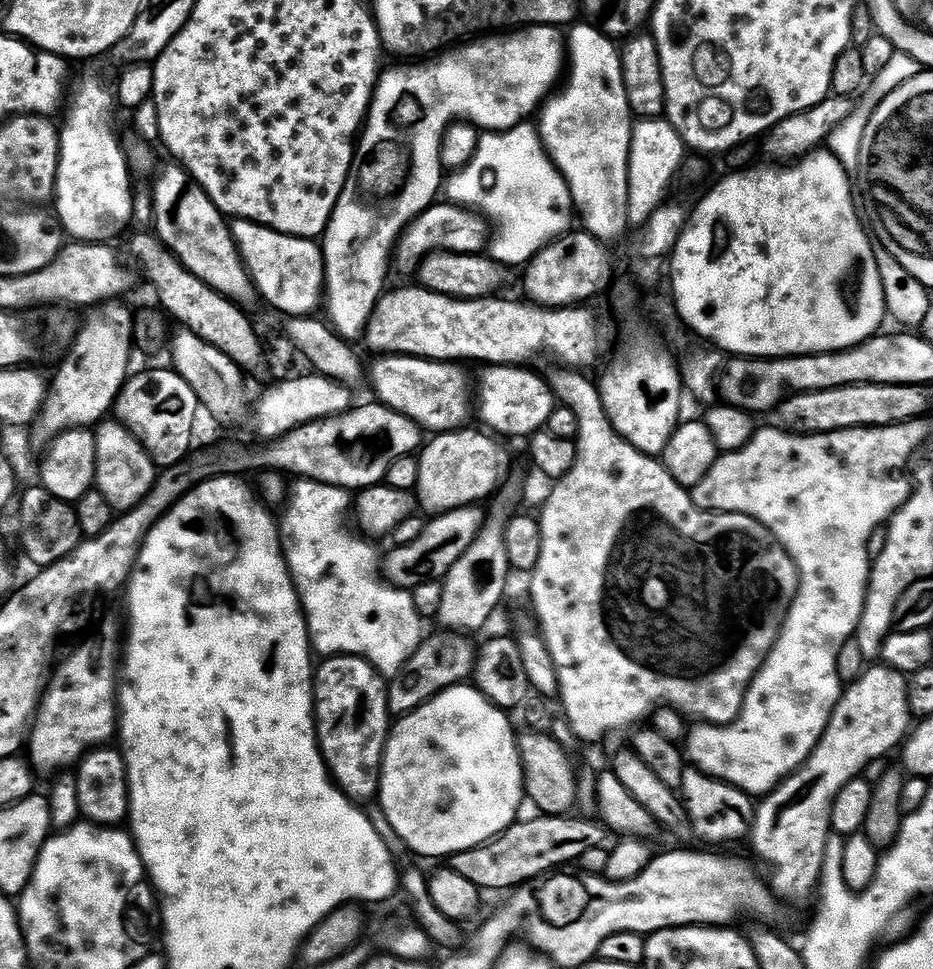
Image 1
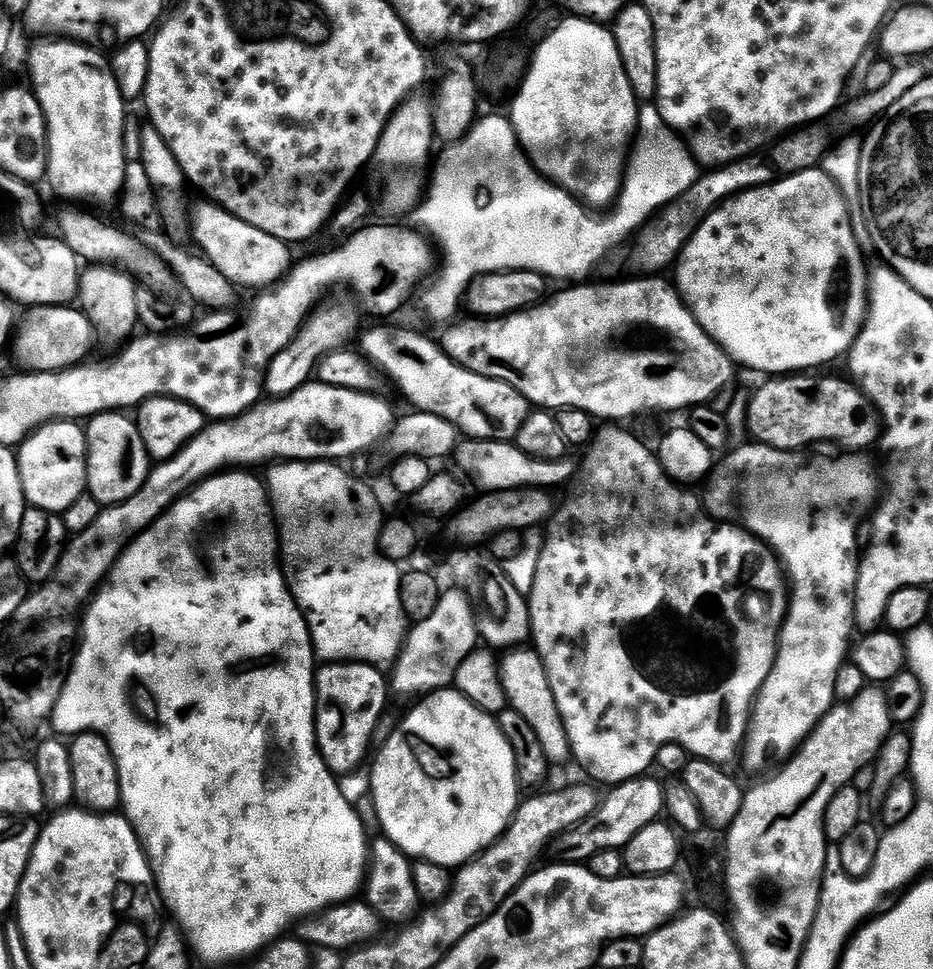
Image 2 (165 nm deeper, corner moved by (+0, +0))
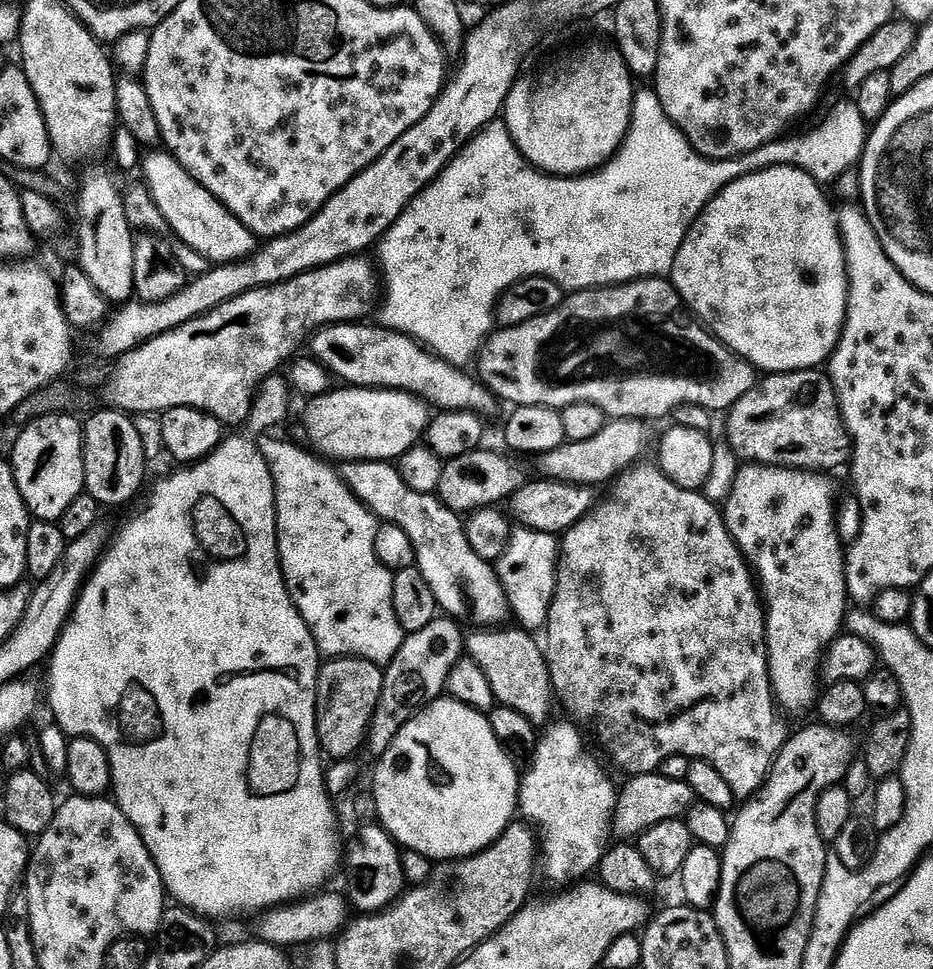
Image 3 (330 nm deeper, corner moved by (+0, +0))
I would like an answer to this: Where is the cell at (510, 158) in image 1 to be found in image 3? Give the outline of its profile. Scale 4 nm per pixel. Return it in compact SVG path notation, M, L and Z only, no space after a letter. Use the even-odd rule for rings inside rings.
M648 90L648 92L640 92L637 91L635 93L633 102L632 102L632 125L628 127L628 133L626 134L626 138L624 139L624 143L620 145L618 151L616 151L616 155L612 157L611 160L608 161L607 164L602 168L597 168L594 172L589 172L583 176L550 176L547 172L540 171L539 168L533 168L531 164L528 163L528 159L524 157L524 155L518 150L518 146L514 142L514 138L511 134L508 133L508 125L503 122L493 122L491 124L487 124L483 130L478 133L475 138L472 139L471 142L464 145L461 148L460 153L452 159L448 165L444 167L443 172L440 173L439 176L436 177L435 180L432 181L431 184L428 185L427 188L424 189L423 192L417 194L415 198L413 198L410 203L406 206L406 210L396 219L396 223L392 224L388 227L388 231L384 233L383 236L380 237L378 241L378 249L380 248L380 268L384 271L384 278L382 274L382 303L379 305L380 308L380 320L379 323L383 325L384 328L394 331L400 332L403 336L410 336L413 340L424 345L425 348L431 350L435 355L439 356L441 360L445 360L447 364L453 364L458 369L464 370L469 366L468 363L475 361L477 359L478 353L483 349L484 345L487 344L488 339L492 336L494 329L497 327L497 318L496 318L496 307L500 302L500 298L503 293L507 292L509 288L512 288L516 284L520 283L521 280L528 280L532 276L545 276L546 279L552 280L555 284L558 285L559 288L567 290L569 293L573 292L586 292L590 288L610 288L617 284L630 284L633 280L646 280L649 278L664 278L671 273L672 267L674 266L674 258L678 254L678 250L682 246L682 242L686 238L686 234L692 229L692 221L696 219L697 215L703 212L704 207L715 198L716 195L720 193L722 189L728 184L732 184L738 178L742 178L743 176L749 176L752 172L758 172L762 168L797 168L798 170L802 170L806 174L810 174L816 180L819 180L821 185L828 186L828 183L831 180L836 180L839 176L844 176L848 171L855 169L857 165L859 165L860 160L864 157L864 148L868 144L868 138L870 135L869 127L864 123L863 116L857 110L856 104L851 100L844 100L840 105L837 106L836 110L829 116L828 120L824 121L820 128L812 131L810 134L806 135L804 138L777 138L775 140L771 140L769 144L765 148L759 148L757 152L748 152L745 156L741 156L735 160L709 160L706 156L701 156L700 153L694 151L692 148L692 143L685 138L683 132L680 131L679 128L676 127L674 121L671 120L670 117L666 114L666 110L662 106L662 102L657 98L655 91Z

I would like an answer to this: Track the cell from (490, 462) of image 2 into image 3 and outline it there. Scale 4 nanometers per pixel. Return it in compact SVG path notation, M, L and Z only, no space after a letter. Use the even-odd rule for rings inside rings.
M612 418L595 438L587 442L564 443L561 448L545 452L539 457L538 464L545 477L565 484L586 484L601 486L609 480L615 481L621 472L628 471L641 459L648 448L649 425L643 420Z

